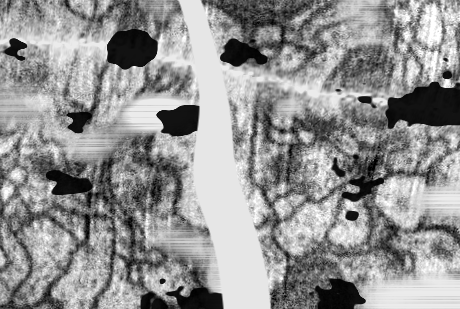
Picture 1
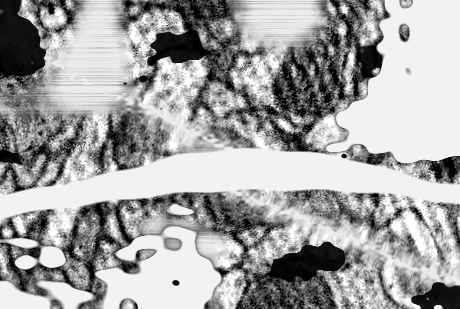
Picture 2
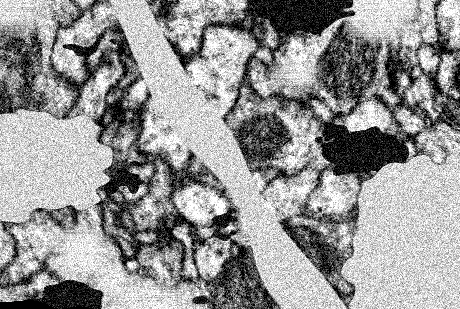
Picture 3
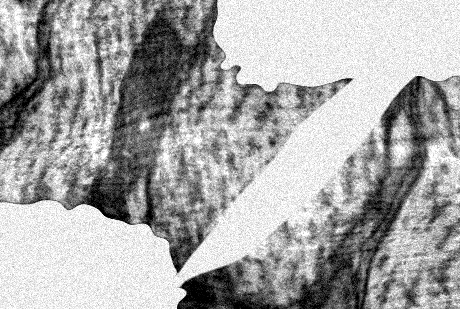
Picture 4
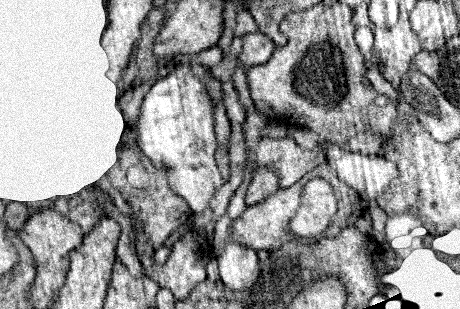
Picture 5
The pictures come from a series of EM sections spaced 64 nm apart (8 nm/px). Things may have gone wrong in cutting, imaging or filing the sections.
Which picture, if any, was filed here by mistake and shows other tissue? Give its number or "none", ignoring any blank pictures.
4

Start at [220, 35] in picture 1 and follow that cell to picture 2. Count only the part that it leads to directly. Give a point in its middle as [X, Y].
[132, 49]

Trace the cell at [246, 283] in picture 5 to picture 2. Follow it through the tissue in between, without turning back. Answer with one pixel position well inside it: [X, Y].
[225, 290]

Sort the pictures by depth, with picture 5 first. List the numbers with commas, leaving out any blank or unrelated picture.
5, 1, 3, 2

